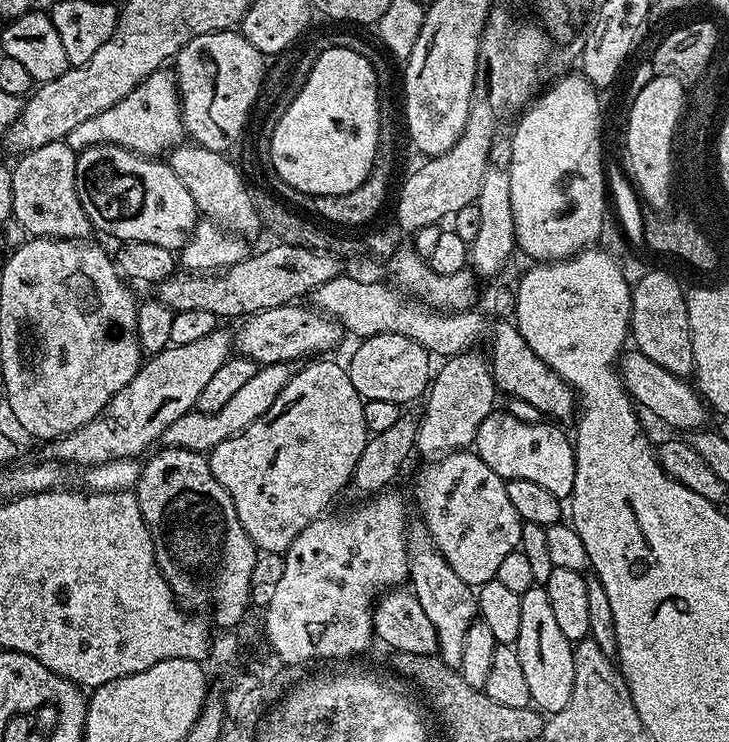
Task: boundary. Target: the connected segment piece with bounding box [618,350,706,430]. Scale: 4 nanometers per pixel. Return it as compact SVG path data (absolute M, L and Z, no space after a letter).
M635 350L625 351L618 361L618 367L620 377L624 379L624 388L643 411L645 408L650 415L657 416L662 423L669 424L672 428L700 430L705 427L705 401L685 377L670 374L666 366L658 366L658 362L646 358L646 354Z

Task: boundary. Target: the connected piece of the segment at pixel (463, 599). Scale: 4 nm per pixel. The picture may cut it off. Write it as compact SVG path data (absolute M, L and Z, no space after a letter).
M433 545L413 547L409 553L409 581L411 591L421 603L422 610L433 623L438 634L438 654L444 664L459 669L461 648L465 644L466 630L479 613L479 601L473 587L450 569L449 563Z

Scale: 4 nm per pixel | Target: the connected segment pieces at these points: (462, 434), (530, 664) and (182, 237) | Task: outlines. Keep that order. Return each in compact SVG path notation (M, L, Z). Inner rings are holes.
M476 350L447 357L444 364L435 369L428 385L424 404L424 417L415 425L417 453L421 452L428 462L435 462L441 456L459 452L475 445L478 426L497 407L498 389L492 377L492 366Z
M534 586L520 596L522 602L522 627L518 629L515 650L522 671L526 674L526 687L530 690L532 704L541 713L561 712L570 702L570 690L574 690L574 644L562 634L554 610L550 610L548 595L543 586Z
M99 144L79 153L76 189L82 210L86 210L93 229L113 236L116 242L154 242L179 250L190 239L198 223L194 198L190 198L190 190L182 186L171 166L156 158L139 156L122 146Z

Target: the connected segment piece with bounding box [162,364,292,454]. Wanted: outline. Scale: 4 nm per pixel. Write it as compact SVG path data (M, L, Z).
M265 364L257 367L254 378L247 380L226 401L226 406L222 406L222 410L187 412L185 416L178 418L178 422L174 422L174 426L170 426L164 431L163 443L169 448L185 448L205 454L211 452L226 438L234 438L242 430L246 430L246 426L258 422L258 418L262 418L262 414L266 414L266 410L270 410L270 406L274 406L274 398L278 398L278 394L282 394L286 382L290 382L291 377L292 372L289 365L286 364Z

